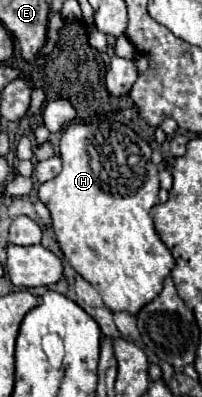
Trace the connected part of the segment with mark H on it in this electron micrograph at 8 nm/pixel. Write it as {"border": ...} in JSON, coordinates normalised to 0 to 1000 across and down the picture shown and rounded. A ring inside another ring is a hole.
{"border":[[[386,307],[386,312],[337,312],[327,327],[307,332],[307,353],[297,353],[297,398],[317,408],[307,418],[307,433],[267,448],[267,453],[238,453],[218,463],[198,463],[188,474],[188,499],[238,519],[257,549],[267,549],[267,584],[277,584],[277,599],[297,610],[297,630],[317,640],[317,650],[347,660],[347,670],[416,700],[436,705],[465,730],[505,746],[515,766],[554,781],[554,786],[634,786],[653,796],[673,796],[693,786],[703,771],[723,771],[733,761],[752,761],[792,736],[802,736],[802,710],[812,700],[851,685],[871,655],[851,645],[851,635],[812,620],[812,610],[792,605],[792,594],[772,589],[762,579],[762,564],[752,564],[752,549],[743,549],[743,529],[752,519],[782,514],[782,479],[792,479],[792,458],[782,458],[782,423],[752,413],[743,403],[743,368],[673,338],[653,332],[634,317],[594,312],[594,307],[485,307],[485,312],[416,312],[416,307]]]}

